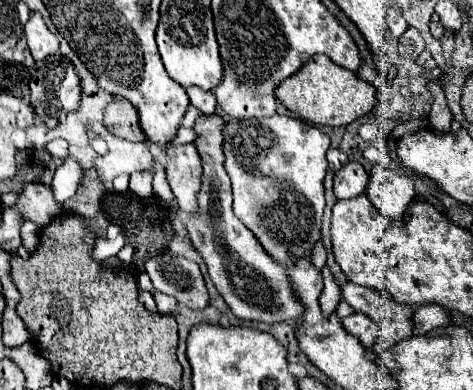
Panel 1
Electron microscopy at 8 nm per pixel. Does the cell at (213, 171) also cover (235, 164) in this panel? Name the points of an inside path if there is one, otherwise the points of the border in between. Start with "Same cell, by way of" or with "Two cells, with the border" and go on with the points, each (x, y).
Two cells, with the border (225, 121), (224, 127), (221, 129), (221, 135), (223, 135), (225, 169), (231, 180), (233, 192), (233, 211), (258, 241)

